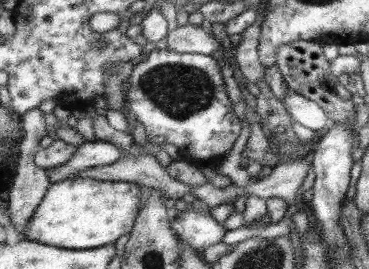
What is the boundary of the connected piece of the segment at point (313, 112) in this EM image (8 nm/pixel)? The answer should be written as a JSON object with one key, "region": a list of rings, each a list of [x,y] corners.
{"region":[[[286,91],[286,95],[282,97],[284,110],[290,114],[293,122],[298,122],[310,130],[318,130],[327,128],[330,122],[326,112],[320,108],[314,101],[308,100],[296,91]]]}

